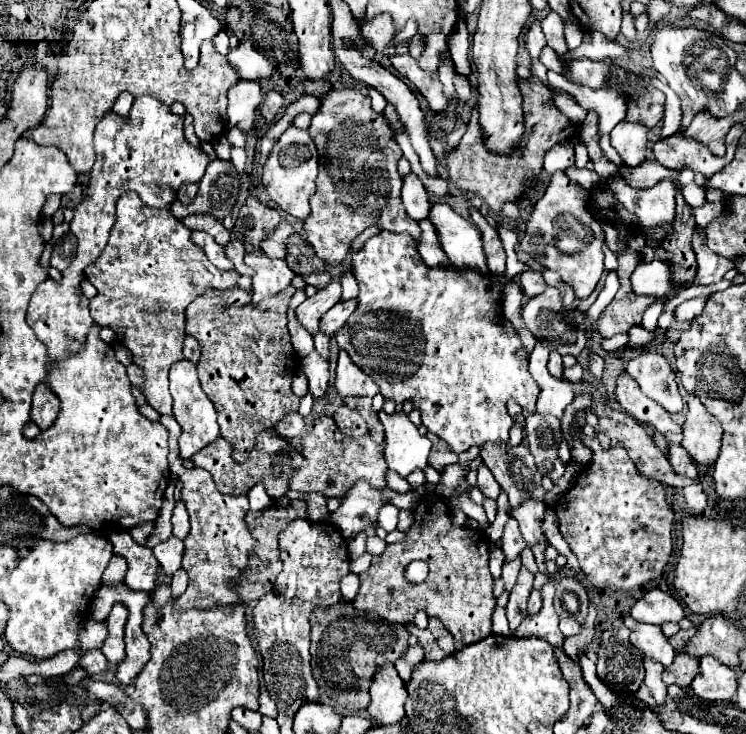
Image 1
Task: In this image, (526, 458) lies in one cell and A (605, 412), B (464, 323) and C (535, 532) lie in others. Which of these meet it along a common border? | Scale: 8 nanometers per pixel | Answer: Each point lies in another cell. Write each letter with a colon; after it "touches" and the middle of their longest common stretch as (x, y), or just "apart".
A: apart
B: touches (493, 441)
C: touches (525, 500)

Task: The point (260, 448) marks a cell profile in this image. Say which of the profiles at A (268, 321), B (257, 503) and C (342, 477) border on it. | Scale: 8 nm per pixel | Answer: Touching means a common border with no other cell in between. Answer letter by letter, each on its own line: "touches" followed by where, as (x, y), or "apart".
A: touches (249, 451)
B: touches (265, 490)
C: touches (295, 471)

